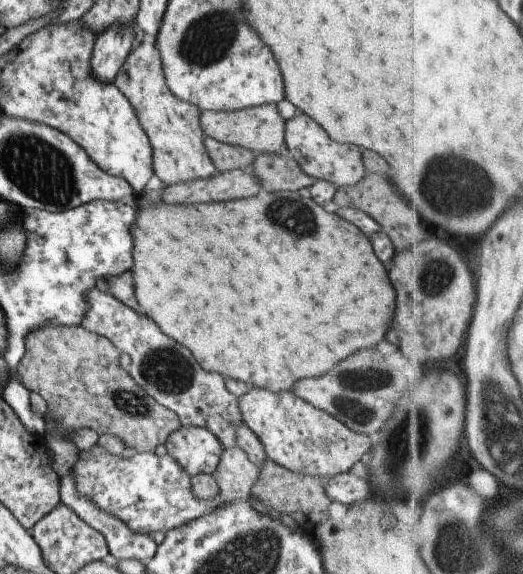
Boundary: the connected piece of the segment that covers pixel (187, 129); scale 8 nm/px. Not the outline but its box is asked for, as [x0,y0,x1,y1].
[113,38,215,186]

